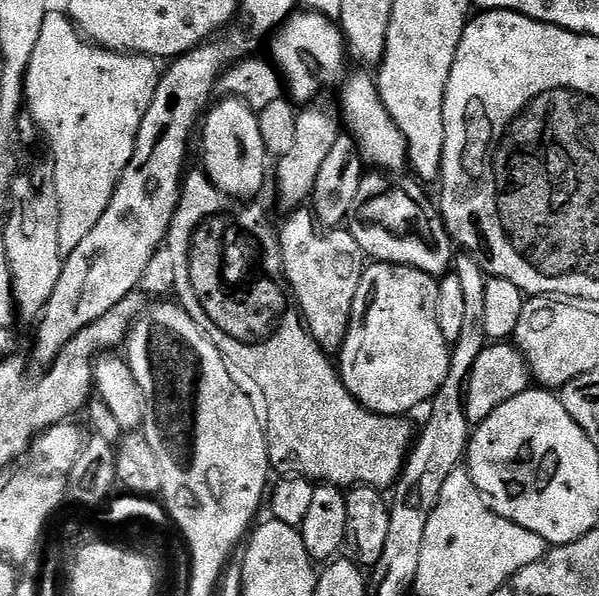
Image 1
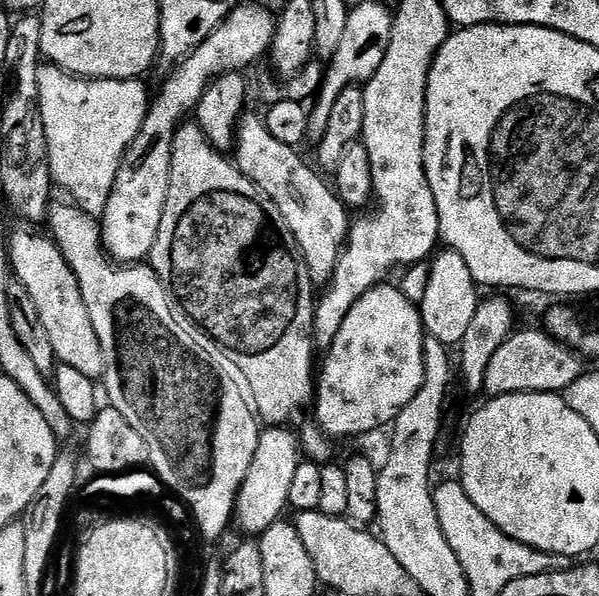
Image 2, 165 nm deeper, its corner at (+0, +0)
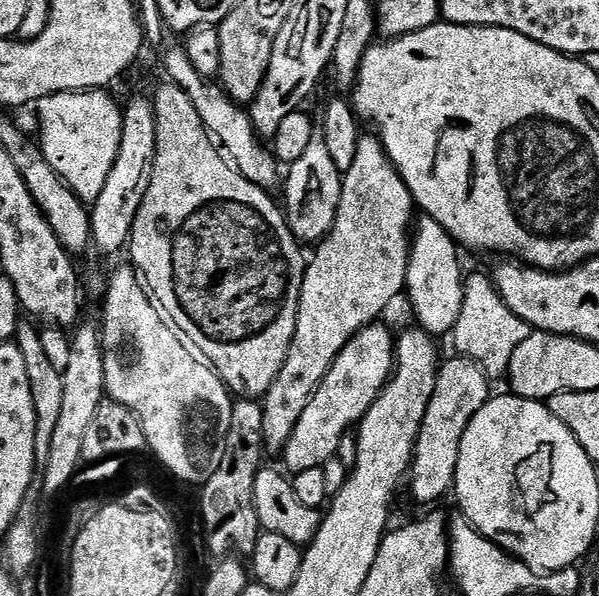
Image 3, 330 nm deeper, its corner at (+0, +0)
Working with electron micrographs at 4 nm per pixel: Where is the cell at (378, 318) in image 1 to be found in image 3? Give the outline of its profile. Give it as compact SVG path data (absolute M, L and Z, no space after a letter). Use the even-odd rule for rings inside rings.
M380 322L369 324L367 328L354 334L354 338L350 338L350 342L346 342L344 349L332 360L330 370L324 375L316 391L313 392L306 410L302 410L302 418L298 418L298 426L294 426L294 434L290 434L290 442L286 442L284 447L282 459L284 459L285 466L283 465L283 467L289 473L295 474L302 470L318 468L333 459L344 432L351 432L359 425L361 418L368 413L370 406L376 401L376 396L388 383L396 362L396 349L394 336L391 336L382 325L383 323Z

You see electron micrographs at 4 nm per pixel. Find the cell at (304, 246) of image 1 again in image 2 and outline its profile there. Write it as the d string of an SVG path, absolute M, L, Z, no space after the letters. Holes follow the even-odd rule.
M259 115L239 117L235 152L234 163L240 173L254 182L254 186L258 186L258 190L262 190L262 194L278 206L278 214L286 218L286 226L290 226L290 234L294 234L294 242L300 247L300 257L308 267L313 285L327 285L334 274L340 252L348 241L349 209L344 207L329 181L327 184L324 181L327 179L311 163L308 165L296 148L286 146L286 142L278 142L278 138L270 134Z

